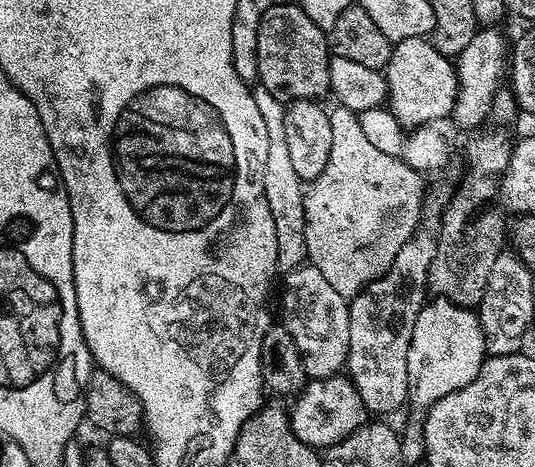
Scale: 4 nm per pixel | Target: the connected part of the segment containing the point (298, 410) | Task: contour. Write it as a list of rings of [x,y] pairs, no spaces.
[[[339,373],[327,379],[310,379],[293,403],[294,407],[289,408],[292,429],[296,437],[304,441],[304,445],[315,449],[335,447],[368,422],[364,401],[360,401],[360,393],[356,393],[356,385],[346,373]]]

